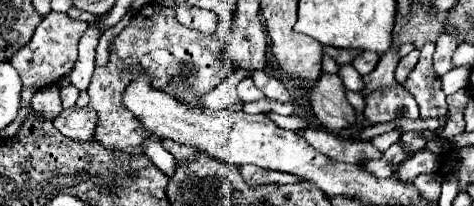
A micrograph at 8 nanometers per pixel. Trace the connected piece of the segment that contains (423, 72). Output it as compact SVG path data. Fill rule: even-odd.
M434 42L424 44L420 50L420 60L404 82L406 90L416 98L421 119L442 119L448 112L446 94L440 86L440 76L432 68Z

